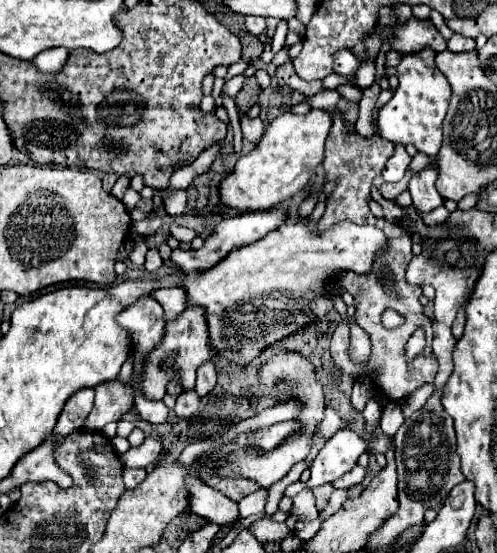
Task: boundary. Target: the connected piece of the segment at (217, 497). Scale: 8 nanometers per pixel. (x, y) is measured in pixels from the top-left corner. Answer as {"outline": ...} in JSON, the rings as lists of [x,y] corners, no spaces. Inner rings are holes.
{"outline":[[[193,476],[187,478],[191,492],[191,512],[199,512],[201,516],[211,516],[215,524],[227,524],[239,516],[237,504],[231,502],[221,492],[197,482]]]}

